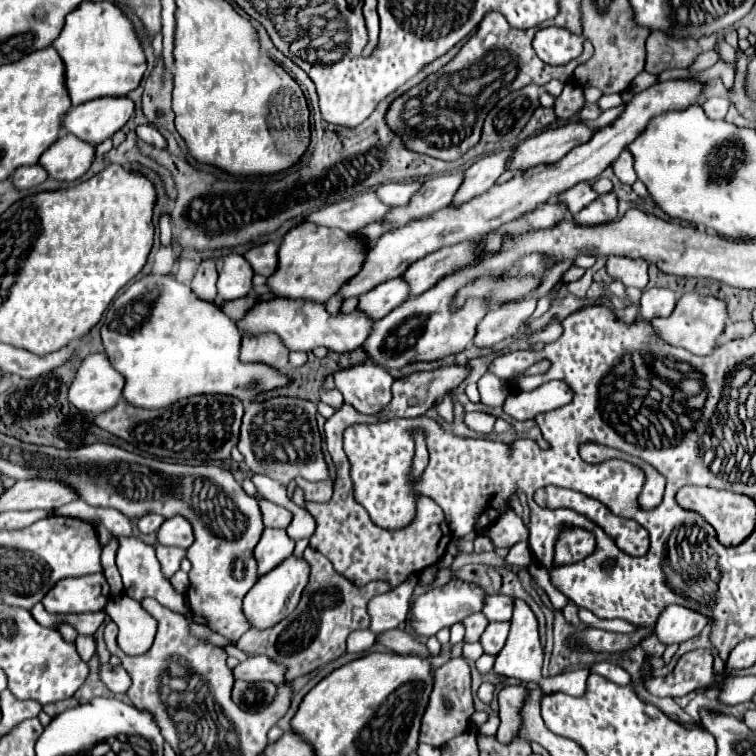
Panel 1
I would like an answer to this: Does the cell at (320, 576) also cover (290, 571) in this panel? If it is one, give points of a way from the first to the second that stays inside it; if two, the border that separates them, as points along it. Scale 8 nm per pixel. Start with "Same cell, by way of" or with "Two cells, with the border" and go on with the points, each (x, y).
Two cells, with the border (275, 624), (292, 615), (292, 612), (298, 607), (302, 592), (308, 585), (311, 566), (303, 557)

